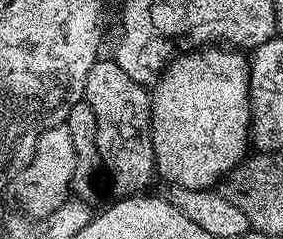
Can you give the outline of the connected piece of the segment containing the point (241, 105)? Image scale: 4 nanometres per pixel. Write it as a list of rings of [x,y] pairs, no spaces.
[[[207,47],[202,51],[191,52],[195,53],[176,56],[153,86],[151,126],[155,168],[158,176],[168,181],[168,186],[210,189],[218,186],[227,172],[240,165],[244,157],[248,156],[252,144],[249,96],[251,66],[246,52],[232,51],[227,47]]]

